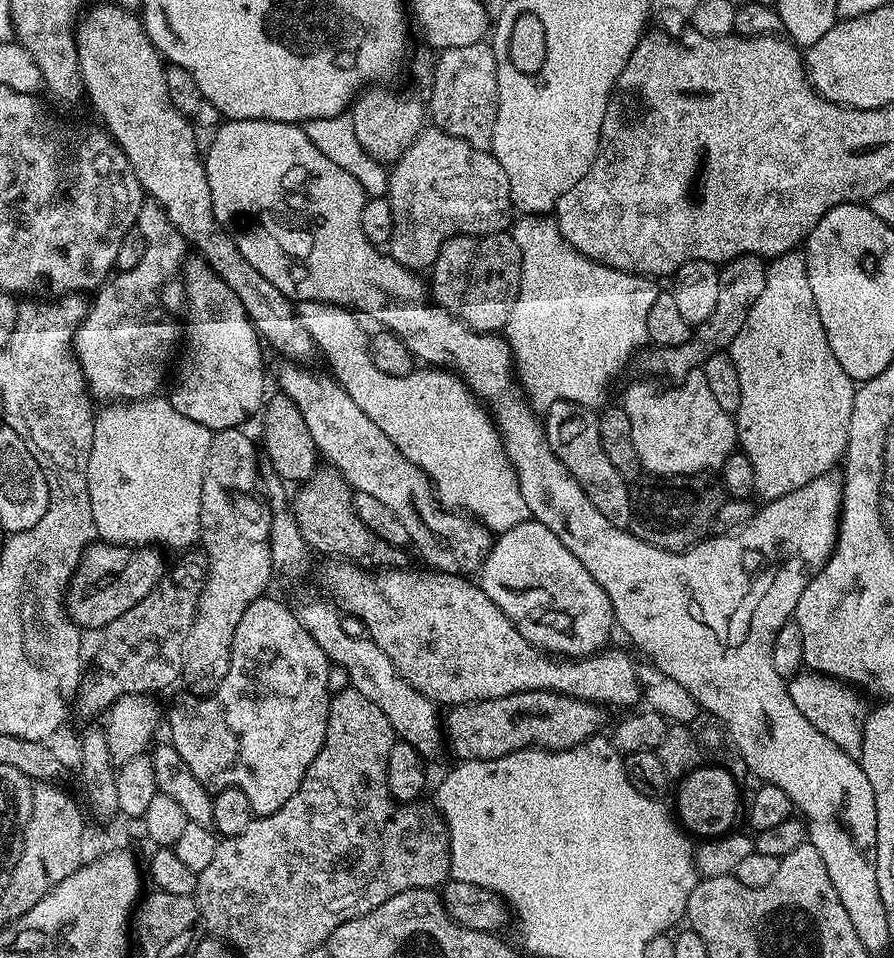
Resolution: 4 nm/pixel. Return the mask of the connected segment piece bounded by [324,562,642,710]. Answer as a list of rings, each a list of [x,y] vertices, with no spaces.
[[[340,562],[335,565],[337,568],[328,568],[324,572],[324,584],[328,587],[327,595],[334,601],[337,609],[341,613],[353,616],[356,620],[364,623],[363,631],[369,640],[373,640],[386,654],[386,658],[390,658],[390,662],[396,667],[396,671],[400,673],[400,677],[408,683],[412,688],[416,688],[426,698],[430,698],[440,706],[455,706],[458,704],[473,704],[479,700],[493,700],[494,698],[502,698],[509,696],[515,692],[558,692],[561,696],[573,696],[579,700],[588,700],[591,704],[599,704],[605,709],[611,708],[628,708],[624,710],[632,710],[637,703],[642,700],[642,685],[640,683],[640,672],[636,664],[624,652],[608,652],[601,651],[595,656],[581,656],[579,658],[561,658],[551,655],[547,652],[541,652],[526,638],[522,638],[522,634],[516,629],[516,624],[510,622],[510,618],[506,618],[506,614],[502,614],[502,610],[498,606],[494,606],[494,602],[490,602],[490,598],[486,598],[486,594],[480,589],[479,583],[470,581],[471,579],[464,576],[452,576],[449,572],[437,572],[435,570],[423,570],[424,572],[388,572],[383,576],[380,572],[367,572],[367,567],[361,566],[356,562]]]

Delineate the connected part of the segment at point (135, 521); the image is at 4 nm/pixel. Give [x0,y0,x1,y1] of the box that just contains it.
[88,399,214,549]

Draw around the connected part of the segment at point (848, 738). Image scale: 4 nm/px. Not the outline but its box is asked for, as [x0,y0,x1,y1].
[787,670,866,757]

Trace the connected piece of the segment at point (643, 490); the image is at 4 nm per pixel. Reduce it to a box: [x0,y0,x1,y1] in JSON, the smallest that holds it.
[629,475,726,552]

